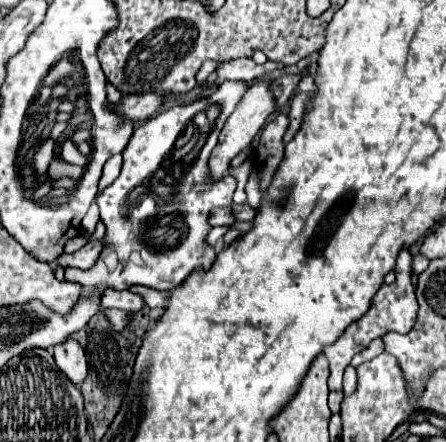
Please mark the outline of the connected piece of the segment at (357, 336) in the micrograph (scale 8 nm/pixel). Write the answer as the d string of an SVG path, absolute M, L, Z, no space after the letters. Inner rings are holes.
M403 249L399 253L399 259L397 259L397 265L395 265L395 273L397 273L397 279L393 285L383 285L375 299L373 299L373 305L371 309L357 321L353 321L345 333L333 343L333 345L327 345L323 349L323 355L329 359L329 367L331 367L331 375L329 375L329 389L331 391L341 391L343 389L343 371L345 367L351 363L353 355L363 351L373 339L389 333L389 331L397 331L397 333L407 333L413 329L415 325L415 317L417 317L417 297L415 297L415 287L411 285L411 255L407 249Z

